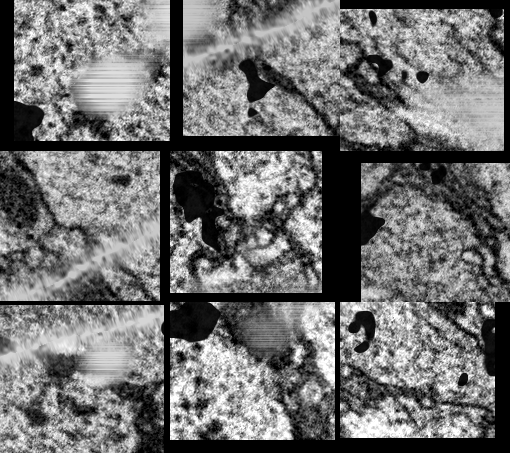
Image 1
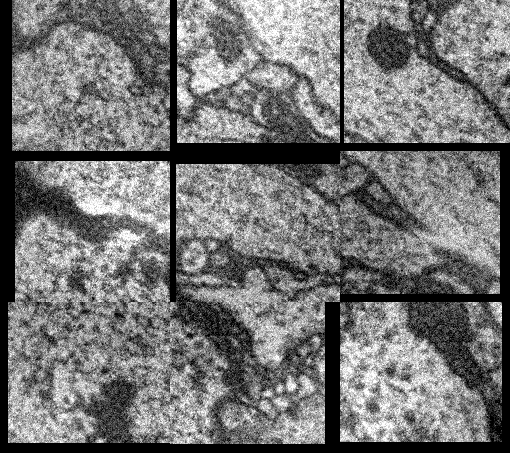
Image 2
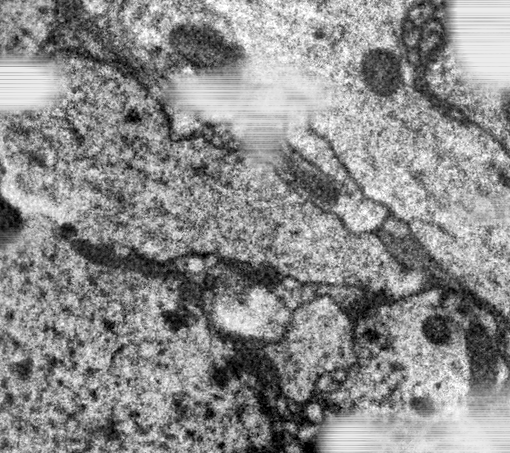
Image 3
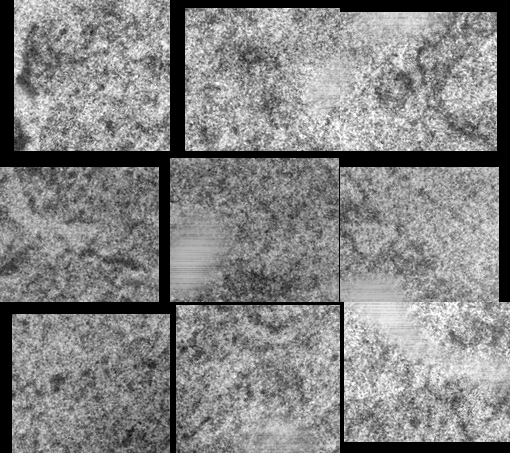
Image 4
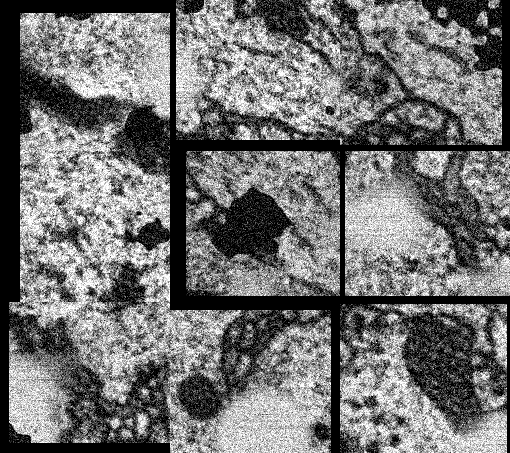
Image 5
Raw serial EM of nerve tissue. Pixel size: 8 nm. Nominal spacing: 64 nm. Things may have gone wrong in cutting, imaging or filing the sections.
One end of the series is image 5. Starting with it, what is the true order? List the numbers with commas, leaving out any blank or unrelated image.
5, 2, 1, 4, 3

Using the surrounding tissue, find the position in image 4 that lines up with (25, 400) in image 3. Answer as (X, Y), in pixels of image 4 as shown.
(58, 412)

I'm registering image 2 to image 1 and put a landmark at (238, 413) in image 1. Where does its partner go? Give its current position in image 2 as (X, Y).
(432, 402)

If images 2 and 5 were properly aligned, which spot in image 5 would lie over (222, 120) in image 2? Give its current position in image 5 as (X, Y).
(216, 0)

